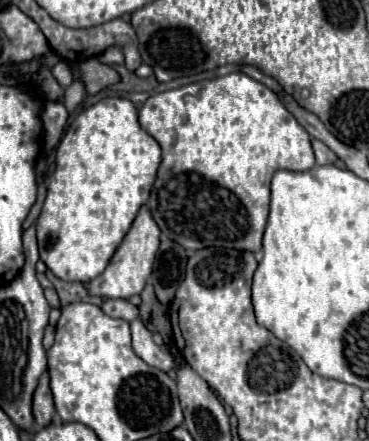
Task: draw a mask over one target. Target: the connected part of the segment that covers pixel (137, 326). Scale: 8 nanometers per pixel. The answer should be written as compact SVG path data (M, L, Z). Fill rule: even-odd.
M140 320L130 322L130 328L132 328L132 348L146 364L150 364L158 370L164 370L164 372L174 368L172 354L168 354L166 350L162 350L160 346L154 344L150 330Z

